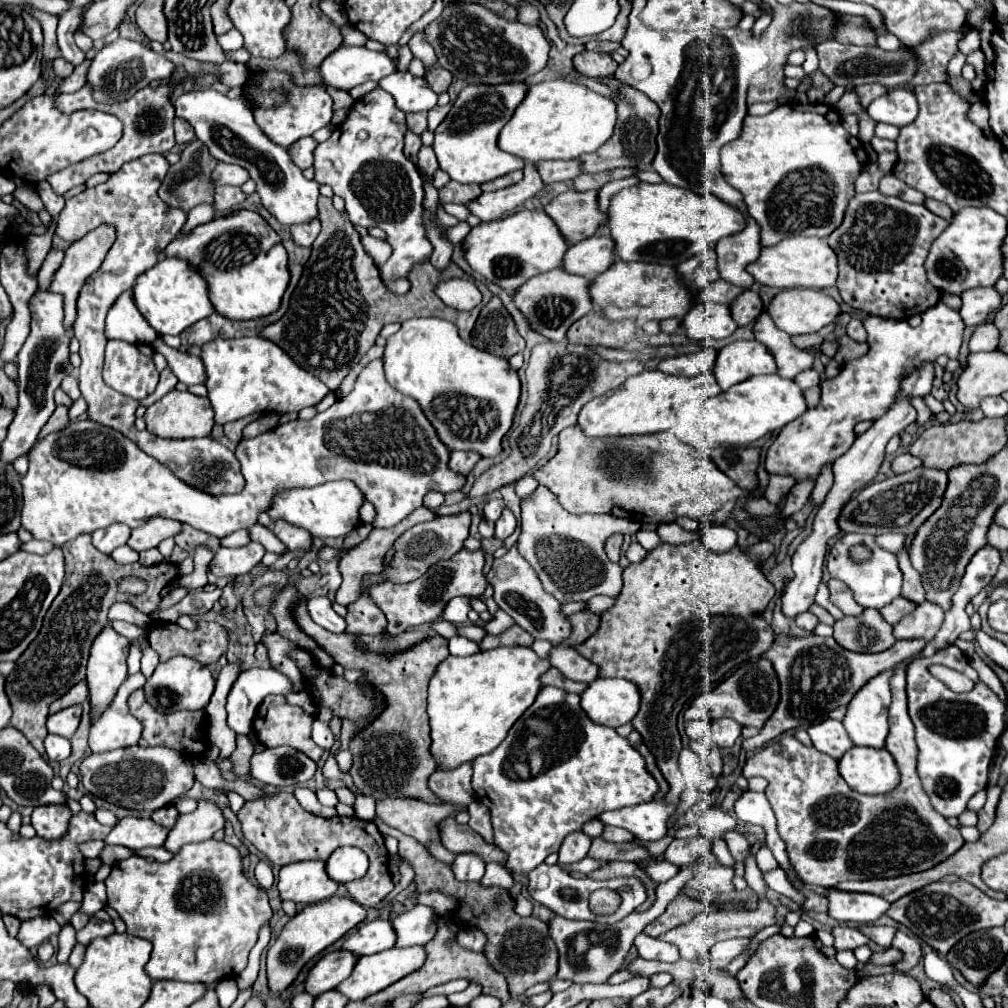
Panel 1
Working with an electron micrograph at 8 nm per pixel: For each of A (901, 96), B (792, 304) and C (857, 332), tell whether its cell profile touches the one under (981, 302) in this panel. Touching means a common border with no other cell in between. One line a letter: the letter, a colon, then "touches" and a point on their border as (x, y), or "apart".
A: apart
B: apart
C: apart

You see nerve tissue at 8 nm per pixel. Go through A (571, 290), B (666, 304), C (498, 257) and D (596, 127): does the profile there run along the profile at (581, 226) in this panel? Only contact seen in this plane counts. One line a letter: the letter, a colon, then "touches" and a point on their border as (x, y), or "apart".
A: apart
B: apart
C: touches (556, 226)
D: apart

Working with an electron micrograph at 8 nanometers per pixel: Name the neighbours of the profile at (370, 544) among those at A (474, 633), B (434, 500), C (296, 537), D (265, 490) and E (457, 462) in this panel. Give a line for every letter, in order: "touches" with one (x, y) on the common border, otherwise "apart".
A: apart
B: touches (427, 508)
C: apart
D: touches (397, 522)
E: apart

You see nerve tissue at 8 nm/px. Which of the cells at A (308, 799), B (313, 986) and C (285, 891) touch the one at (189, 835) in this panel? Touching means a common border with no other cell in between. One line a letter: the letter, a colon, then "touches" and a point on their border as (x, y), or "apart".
A: apart
B: apart
C: apart

